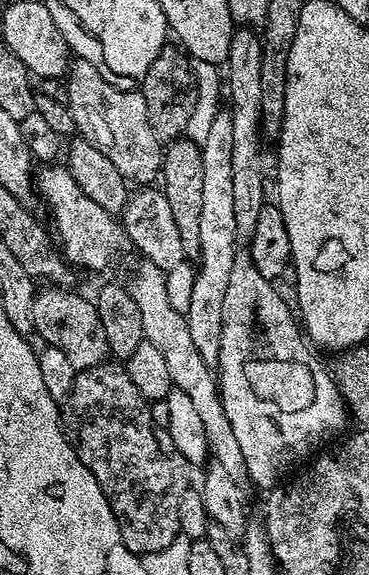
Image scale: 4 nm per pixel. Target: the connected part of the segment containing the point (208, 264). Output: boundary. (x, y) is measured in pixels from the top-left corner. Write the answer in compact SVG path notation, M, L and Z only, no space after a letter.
M221 110L218 113L207 139L200 145L203 158L203 202L199 222L201 259L196 261L197 273L189 288L189 305L184 305L183 311L187 330L191 330L191 338L195 346L199 346L199 354L203 354L203 362L213 366L219 358L219 342L223 340L223 298L227 295L227 281L231 278L231 266L235 266L235 250L239 247L232 195L233 142L228 111Z

